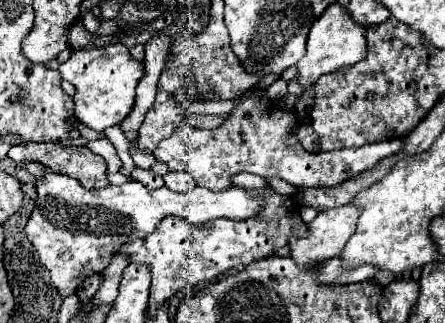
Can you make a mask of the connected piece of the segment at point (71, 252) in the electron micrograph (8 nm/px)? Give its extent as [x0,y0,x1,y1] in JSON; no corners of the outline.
[25,166,261,298]

